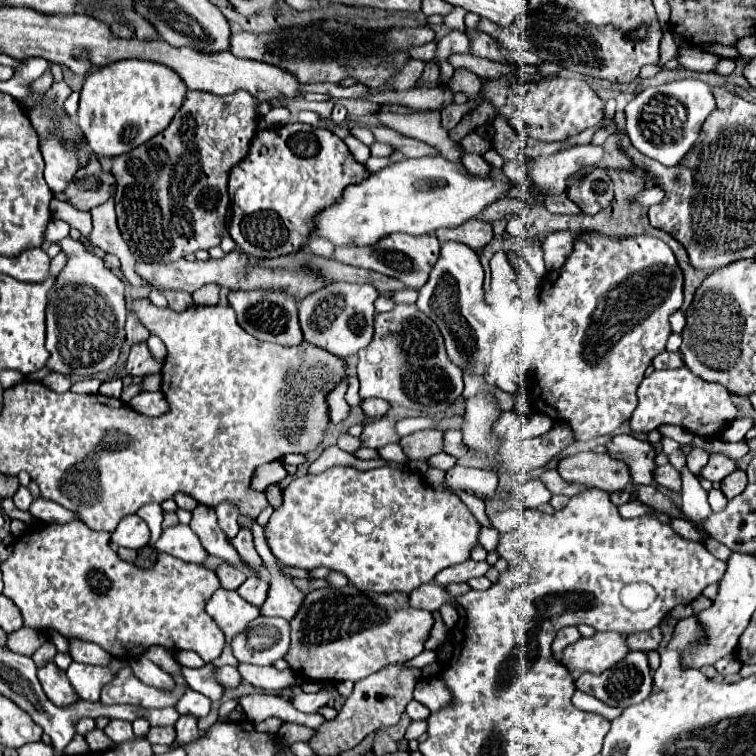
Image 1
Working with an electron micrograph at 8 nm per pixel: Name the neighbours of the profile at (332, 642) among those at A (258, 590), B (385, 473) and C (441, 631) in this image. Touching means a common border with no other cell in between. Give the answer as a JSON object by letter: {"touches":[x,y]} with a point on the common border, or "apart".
{"A":"apart","B":{"touches":[375,591]},"C":{"touches":[430,630]}}

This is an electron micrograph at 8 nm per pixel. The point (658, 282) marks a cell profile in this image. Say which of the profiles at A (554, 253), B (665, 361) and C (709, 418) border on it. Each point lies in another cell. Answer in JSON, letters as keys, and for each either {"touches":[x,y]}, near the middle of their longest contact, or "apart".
{"A":{"touches":[567,257]},"B":{"touches":[656,355]},"C":{"touches":[636,398]}}

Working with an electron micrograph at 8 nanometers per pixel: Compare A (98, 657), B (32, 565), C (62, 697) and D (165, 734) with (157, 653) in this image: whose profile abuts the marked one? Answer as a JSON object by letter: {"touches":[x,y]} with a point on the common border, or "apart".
{"A":"apart","B":{"touches":[161,646]},"C":"apart","D":"apart"}

